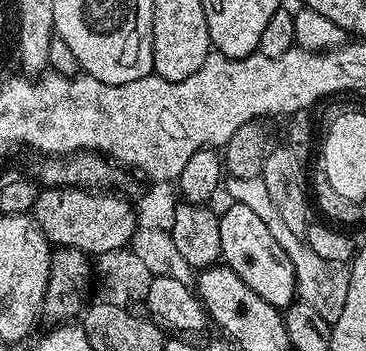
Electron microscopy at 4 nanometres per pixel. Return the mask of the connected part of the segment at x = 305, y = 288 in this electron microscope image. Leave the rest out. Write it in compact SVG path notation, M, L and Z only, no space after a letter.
M229 177L227 189L228 185L228 200L243 203L243 207L251 207L251 211L255 211L255 215L259 215L259 219L263 219L267 231L271 231L271 235L275 235L275 243L279 243L279 247L283 247L283 251L287 251L287 259L291 259L291 267L295 271L297 297L300 301L307 303L307 307L314 309L318 315L323 315L323 319L327 319L331 323L337 321L347 303L349 269L345 265L327 263L327 259L319 259L319 255L315 255L315 251L311 251L311 247L306 245L302 238L297 237L295 231L290 231L284 225L279 211L275 211L275 203L271 203L271 194L267 192L267 187L262 183L260 177L251 179Z

